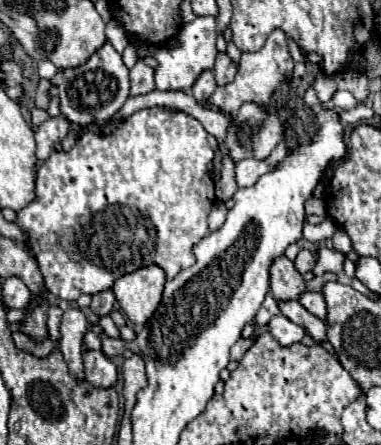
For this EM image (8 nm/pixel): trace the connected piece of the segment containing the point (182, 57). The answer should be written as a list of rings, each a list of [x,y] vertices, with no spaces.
[[[197,16],[193,22],[183,24],[183,28],[179,32],[177,48],[155,52],[155,58],[159,62],[159,66],[155,70],[157,90],[185,90],[185,88],[191,88],[193,82],[197,80],[197,76],[203,70],[211,70],[213,64],[215,64],[215,56],[217,56],[215,38],[217,38],[217,30],[215,30],[215,18],[213,16]]]

